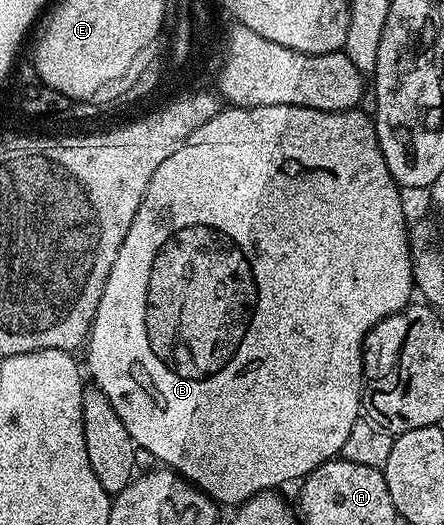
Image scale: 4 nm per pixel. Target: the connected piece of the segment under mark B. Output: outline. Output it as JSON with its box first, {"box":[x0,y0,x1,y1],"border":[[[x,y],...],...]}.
{"box":[84,104,416,506],"border":[[[285,104],[285,105],[284,105],[284,106],[256,106],[256,107],[255,107],[255,108],[236,108],[236,107],[233,107],[233,106],[226,106],[226,107],[223,107],[223,109],[222,109],[222,111],[221,111],[221,112],[217,112],[217,114],[215,114],[215,116],[214,116],[214,117],[212,117],[212,119],[210,119],[210,120],[209,120],[209,121],[208,121],[208,122],[204,122],[204,126],[200,126],[200,130],[196,130],[196,131],[195,131],[195,132],[193,132],[193,133],[192,133],[192,135],[191,135],[191,136],[190,136],[190,137],[189,137],[189,138],[187,138],[187,139],[186,139],[186,142],[185,142],[185,143],[184,143],[184,144],[182,144],[182,145],[181,145],[181,146],[179,146],[179,148],[178,148],[178,149],[177,149],[177,150],[176,150],[176,154],[172,154],[172,155],[170,155],[170,157],[168,157],[168,158],[167,158],[167,159],[166,159],[166,160],[165,160],[165,161],[164,161],[164,162],[160,162],[160,170],[156,170],[156,174],[152,174],[152,182],[148,182],[148,190],[147,190],[147,191],[146,191],[146,193],[145,193],[145,194],[144,194],[144,198],[143,198],[143,199],[142,199],[142,201],[141,201],[141,202],[140,202],[140,210],[136,210],[136,218],[132,218],[132,226],[131,226],[131,227],[130,227],[130,229],[129,229],[129,230],[128,230],[128,234],[127,234],[127,235],[126,235],[126,237],[125,237],[125,238],[124,238],[124,246],[120,246],[120,254],[116,254],[116,262],[112,262],[112,274],[108,274],[108,282],[104,282],[104,294],[100,294],[100,306],[96,306],[96,314],[95,314],[95,315],[94,315],[94,321],[93,321],[93,322],[92,322],[92,326],[91,326],[91,327],[90,327],[90,334],[89,334],[89,336],[87,336],[87,337],[86,337],[86,342],[85,342],[85,345],[84,345],[84,353],[85,353],[85,352],[86,352],[86,364],[85,364],[85,360],[84,360],[84,368],[85,368],[85,371],[86,371],[86,372],[87,372],[87,373],[88,373],[88,376],[89,376],[89,379],[90,379],[90,376],[91,376],[91,378],[92,378],[92,379],[94,379],[94,380],[91,380],[91,381],[92,381],[92,384],[93,384],[93,387],[96,387],[96,388],[99,388],[99,390],[100,390],[100,391],[101,391],[101,392],[103,392],[103,393],[104,393],[104,394],[105,394],[105,396],[106,396],[106,397],[107,397],[107,398],[108,398],[108,402],[112,402],[112,408],[113,408],[113,409],[114,409],[114,410],[116,410],[116,414],[120,414],[120,422],[124,422],[124,430],[128,430],[128,434],[129,434],[129,435],[130,435],[130,437],[131,437],[131,438],[133,438],[133,440],[134,440],[134,442],[135,442],[135,445],[137,445],[137,447],[138,447],[138,448],[139,448],[139,449],[141,449],[141,451],[142,451],[142,448],[143,448],[143,450],[144,450],[144,451],[146,451],[146,452],[147,452],[147,454],[148,454],[148,455],[150,455],[150,456],[155,456],[155,458],[156,458],[156,459],[158,459],[158,460],[155,460],[155,461],[157,461],[157,463],[158,463],[158,464],[159,464],[159,465],[162,465],[162,466],[165,466],[165,467],[167,467],[167,468],[169,468],[169,469],[170,469],[170,471],[172,471],[172,472],[176,472],[176,473],[178,473],[178,475],[180,475],[180,476],[182,476],[182,477],[184,477],[184,479],[186,479],[186,480],[187,480],[187,482],[189,482],[189,483],[191,483],[191,484],[193,484],[193,485],[195,485],[195,486],[197,486],[197,488],[199,488],[199,490],[200,490],[200,491],[202,491],[202,492],[204,492],[204,493],[206,493],[206,495],[207,495],[207,496],[209,496],[209,497],[210,497],[210,499],[211,499],[211,500],[213,500],[213,501],[215,501],[215,502],[217,502],[217,503],[218,503],[218,504],[219,504],[219,505],[222,505],[222,506],[225,506],[225,504],[231,504],[231,506],[237,506],[237,505],[239,505],[239,504],[243,504],[243,503],[244,503],[244,501],[245,501],[245,500],[251,500],[251,498],[252,498],[252,497],[254,497],[254,496],[255,496],[255,495],[256,495],[256,494],[260,494],[260,493],[261,493],[261,492],[268,492],[268,491],[271,491],[271,490],[278,490],[278,489],[281,489],[281,487],[280,487],[280,486],[281,486],[281,484],[290,484],[290,483],[292,483],[292,482],[293,482],[293,480],[295,480],[295,482],[298,482],[298,481],[301,481],[301,480],[302,480],[302,479],[303,479],[303,478],[305,478],[305,477],[307,477],[307,476],[309,476],[309,475],[310,475],[310,473],[312,473],[312,472],[315,472],[315,470],[317,470],[317,469],[318,469],[318,468],[319,468],[319,467],[320,467],[320,466],[321,466],[321,464],[327,464],[327,463],[328,463],[328,462],[329,462],[329,461],[330,461],[330,460],[333,460],[333,459],[335,459],[335,457],[337,457],[337,456],[338,456],[338,455],[339,455],[339,453],[341,453],[341,450],[342,450],[342,447],[343,447],[343,446],[344,446],[344,442],[346,442],[346,441],[347,441],[347,439],[348,439],[348,434],[350,434],[350,433],[351,433],[351,431],[352,431],[352,428],[353,428],[353,426],[354,426],[354,425],[356,425],[356,422],[357,422],[357,420],[358,420],[358,417],[359,417],[359,415],[360,415],[360,413],[361,413],[361,412],[362,412],[362,411],[363,411],[363,408],[364,408],[364,345],[365,345],[365,342],[366,342],[366,335],[367,335],[367,334],[368,334],[368,333],[369,333],[369,332],[370,332],[370,331],[371,331],[371,330],[373,330],[373,328],[374,328],[374,327],[376,327],[376,325],[377,325],[377,324],[379,324],[379,323],[380,323],[380,322],[381,322],[381,320],[383,320],[383,319],[384,319],[384,318],[388,318],[388,317],[389,317],[389,316],[391,316],[391,315],[392,315],[392,314],[396,314],[396,313],[397,313],[397,312],[400,312],[400,311],[403,311],[403,309],[405,309],[405,308],[406,308],[406,307],[407,307],[407,305],[409,305],[409,304],[410,304],[410,303],[411,303],[411,300],[412,300],[412,297],[410,297],[410,295],[412,295],[412,294],[413,294],[413,295],[415,295],[415,292],[416,292],[416,289],[415,289],[415,287],[414,287],[414,271],[413,271],[413,270],[412,270],[412,262],[411,262],[411,261],[410,261],[410,232],[409,232],[409,231],[408,231],[408,224],[407,224],[407,228],[406,228],[406,212],[405,212],[405,210],[404,210],[404,209],[402,209],[402,196],[401,196],[401,195],[402,195],[402,196],[403,196],[403,193],[402,193],[402,192],[401,192],[401,191],[400,191],[400,189],[399,189],[399,186],[398,186],[398,183],[397,183],[397,181],[395,181],[395,180],[394,180],[394,178],[393,178],[393,176],[392,176],[392,174],[391,174],[391,173],[390,173],[390,170],[389,170],[389,168],[388,168],[388,162],[386,162],[386,161],[385,161],[385,160],[384,160],[384,154],[383,154],[383,153],[382,153],[382,150],[381,150],[381,148],[380,148],[380,146],[379,146],[379,145],[378,145],[378,132],[377,132],[377,130],[375,130],[375,129],[374,129],[374,121],[373,121],[373,119],[371,119],[371,117],[370,117],[370,116],[369,116],[369,115],[367,115],[367,116],[365,116],[365,114],[364,114],[364,113],[362,113],[362,110],[351,110],[351,111],[348,111],[348,112],[325,112],[325,111],[324,111],[324,110],[312,110],[312,109],[311,109],[311,108],[301,108],[301,107],[300,107],[300,106],[292,106],[292,105],[291,105],[291,104]]]}

